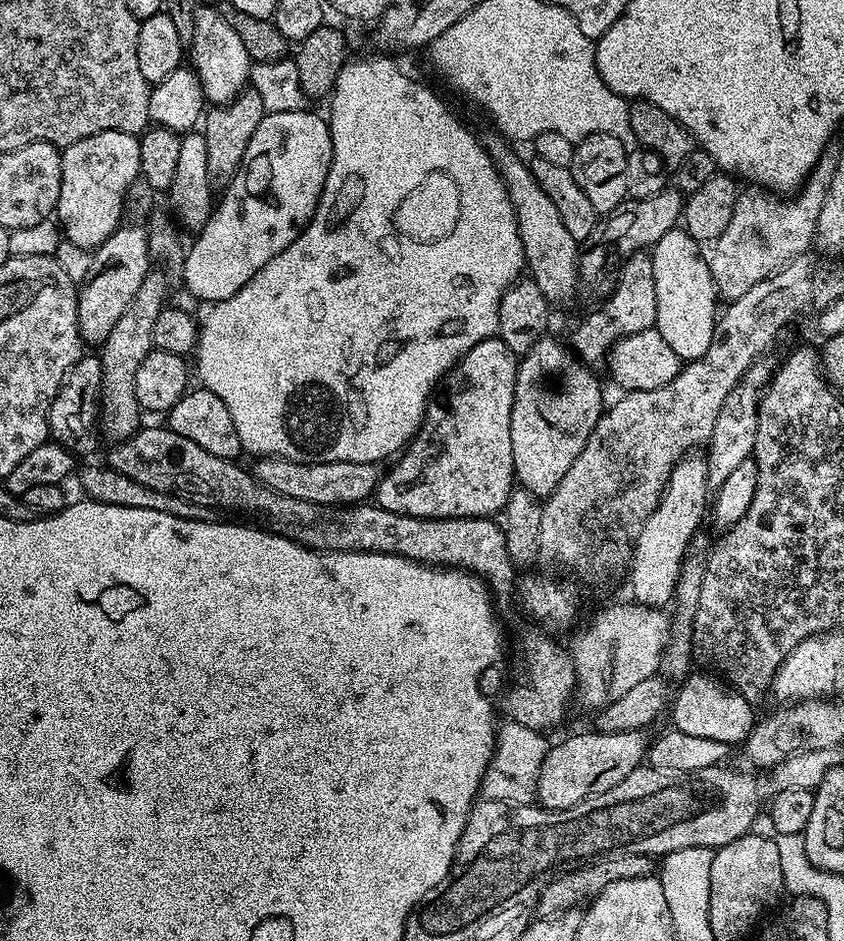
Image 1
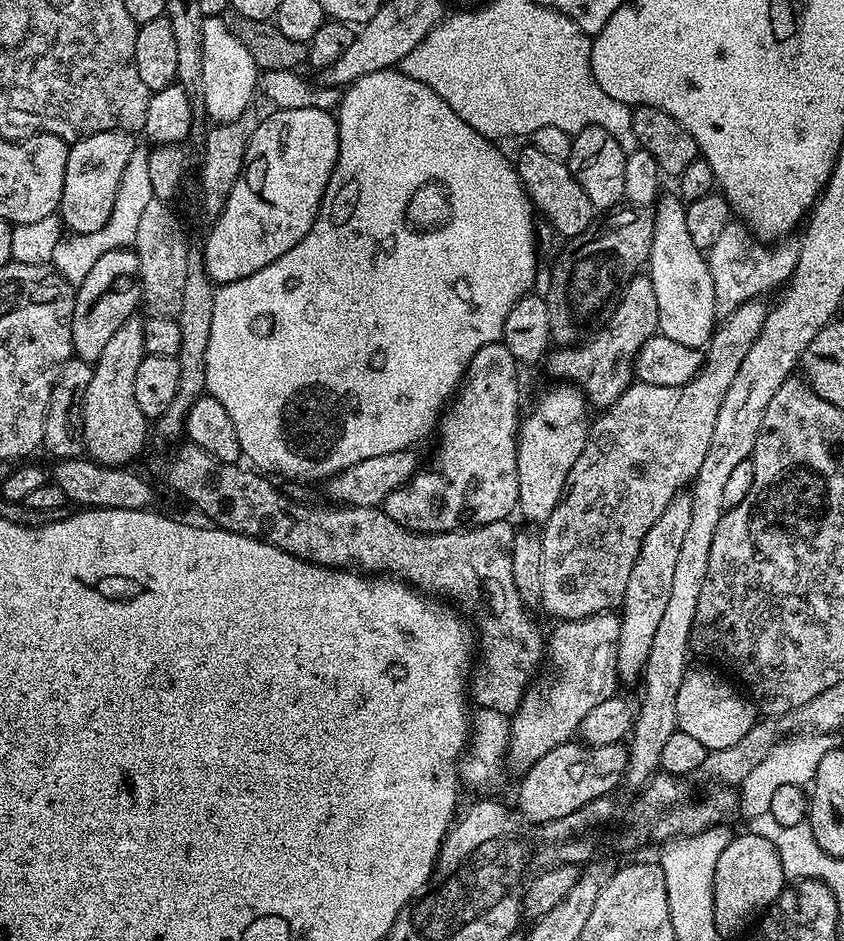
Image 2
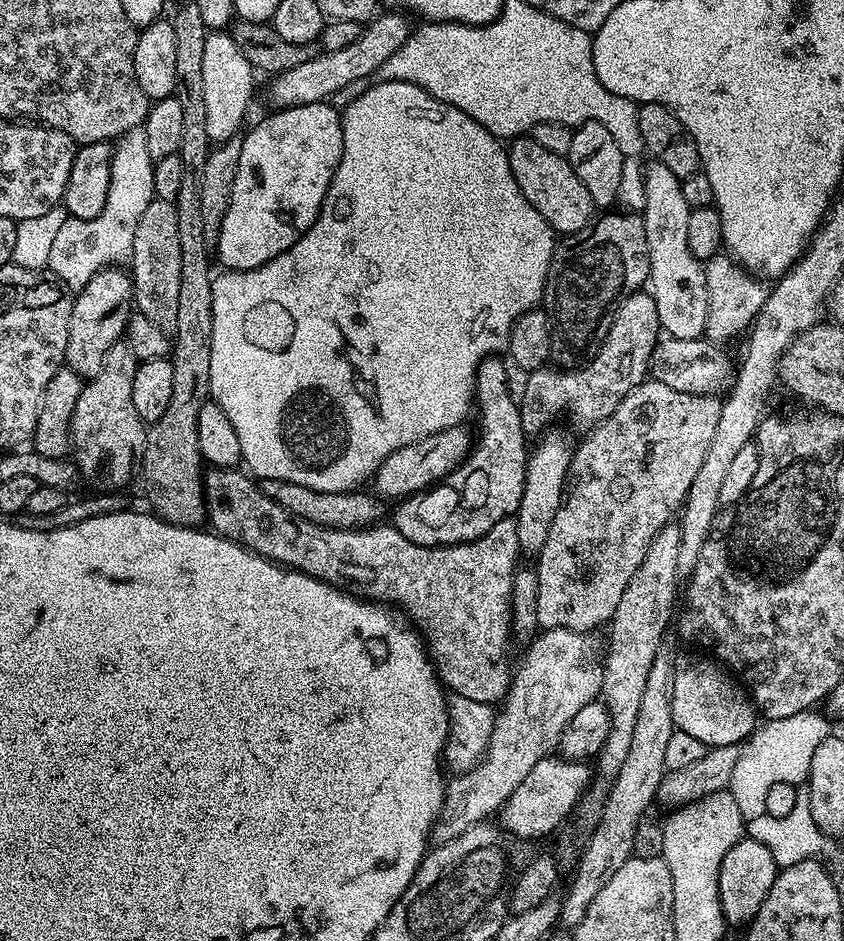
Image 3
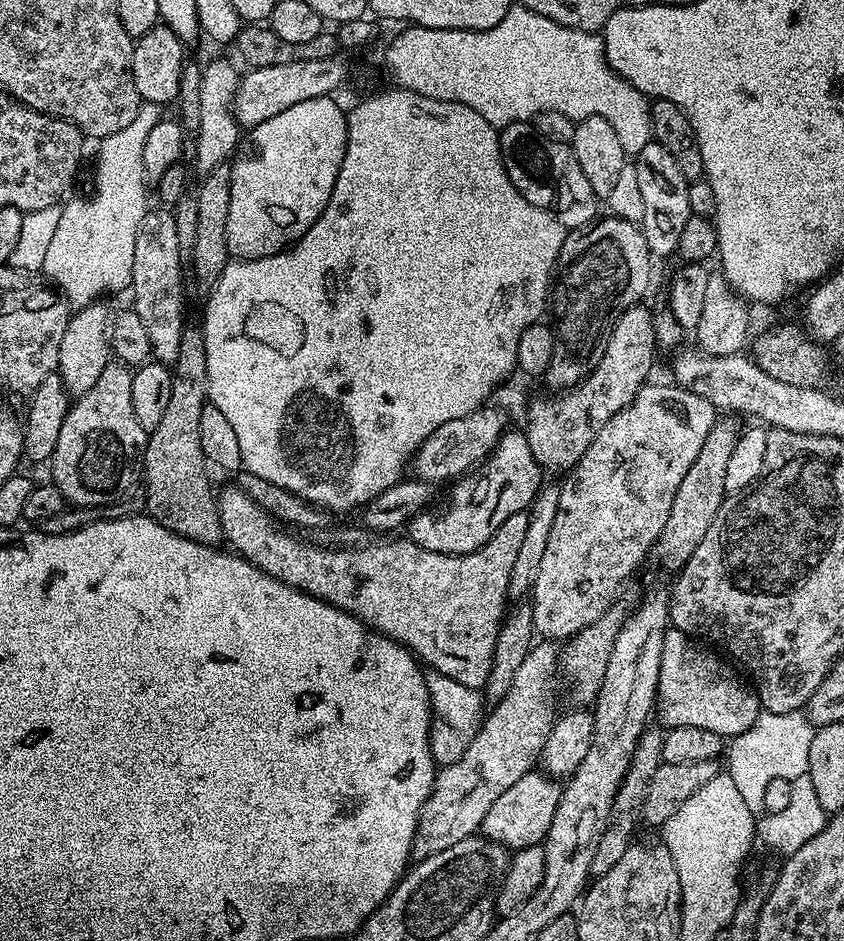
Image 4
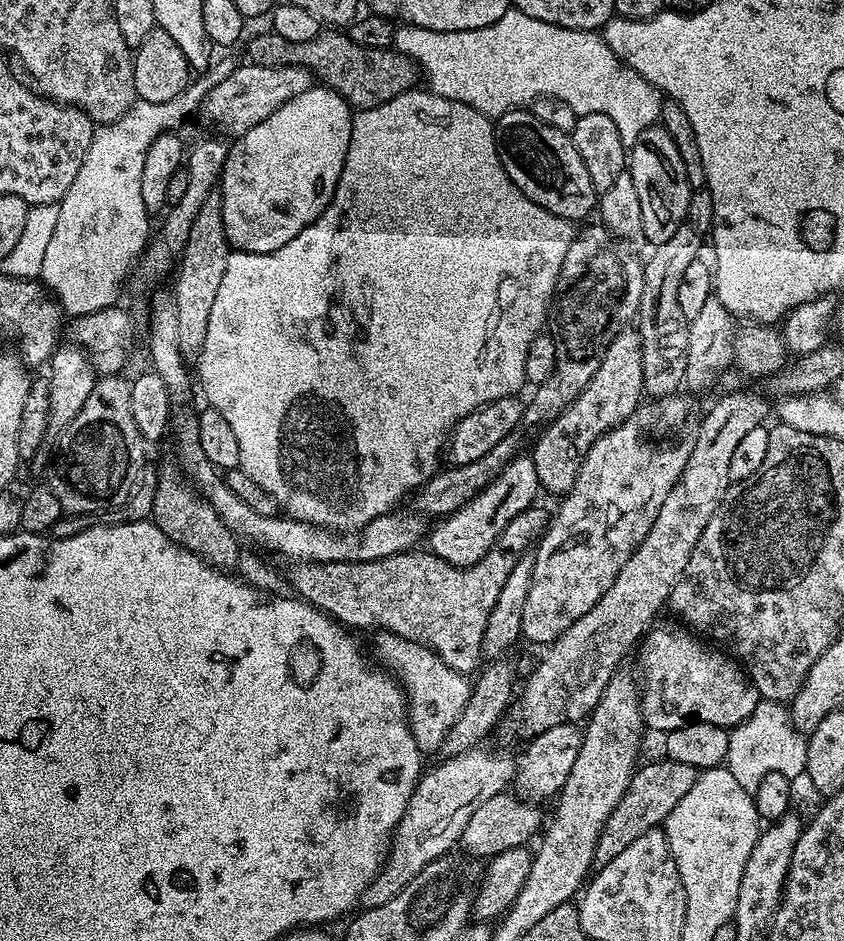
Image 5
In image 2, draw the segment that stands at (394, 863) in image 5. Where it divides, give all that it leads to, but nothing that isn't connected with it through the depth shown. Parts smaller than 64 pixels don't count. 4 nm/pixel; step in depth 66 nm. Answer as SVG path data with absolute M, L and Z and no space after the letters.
M615 611L599 612L581 620L562 620L555 625L552 636L546 640L546 656L556 667L556 677L549 684L533 683L525 692L518 710L510 717L512 733L508 739L507 759L512 760L520 767L527 770L531 764L538 762L542 754L550 754L554 746L569 743L579 733L582 718L594 710L594 706L606 702L606 698L617 695L616 684L621 683L618 674L618 638L620 637L620 618Z

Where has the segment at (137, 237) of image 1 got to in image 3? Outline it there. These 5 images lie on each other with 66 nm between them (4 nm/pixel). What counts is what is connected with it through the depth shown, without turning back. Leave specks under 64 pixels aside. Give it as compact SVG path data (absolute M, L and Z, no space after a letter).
M123 267L104 268L94 274L94 278L90 278L90 282L86 282L86 286L75 293L72 301L65 365L81 378L91 378L98 374L98 370L102 370L106 350L110 350L110 346L114 346L125 335L133 308L132 277Z

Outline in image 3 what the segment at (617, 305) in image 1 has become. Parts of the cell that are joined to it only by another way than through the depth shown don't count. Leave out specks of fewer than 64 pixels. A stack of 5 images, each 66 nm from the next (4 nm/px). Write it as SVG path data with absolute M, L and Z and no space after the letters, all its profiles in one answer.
M641 290L627 296L618 314L614 314L610 334L606 334L592 361L579 368L535 368L523 377L524 389L518 392L518 403L524 433L532 438L539 437L555 416L568 415L583 430L591 430L610 418L610 414L622 406L622 398L644 383L649 375L652 352L661 336L658 306L651 291Z

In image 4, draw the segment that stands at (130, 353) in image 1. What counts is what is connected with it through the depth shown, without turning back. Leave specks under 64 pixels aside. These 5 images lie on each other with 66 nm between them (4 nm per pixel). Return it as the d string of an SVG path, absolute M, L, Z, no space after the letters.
M123 362L108 363L98 382L94 382L94 386L90 386L90 390L86 390L86 394L69 407L66 422L62 422L62 430L58 434L58 446L54 446L50 461L51 483L55 484L69 505L99 510L103 504L114 503L135 480L137 483L148 433L138 418L134 418L134 398L130 398L132 373L133 369Z

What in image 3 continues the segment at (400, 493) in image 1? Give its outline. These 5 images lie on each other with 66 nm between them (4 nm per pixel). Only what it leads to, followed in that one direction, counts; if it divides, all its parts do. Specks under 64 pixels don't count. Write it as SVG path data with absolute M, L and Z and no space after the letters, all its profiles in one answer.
M489 358L481 360L478 370L476 371L476 391L474 393L474 404L478 409L480 407L480 436L475 441L474 447L468 453L467 460L462 461L450 475L444 477L439 483L432 485L431 488L423 492L414 492L410 496L405 496L399 501L400 504L396 509L391 509L390 523L392 527L398 530L398 534L402 534L402 538L410 538L410 542L418 542L418 546L446 546L447 544L465 544L471 540L477 540L482 534L486 534L486 530L490 530L490 526L494 526L494 522L502 522L503 520L515 517L518 506L522 502L522 490L526 482L526 464L528 462L528 453L530 451L529 441L526 439L526 433L522 430L522 418L520 417L520 406L514 392L508 389L508 368L509 365L503 364L500 358Z

